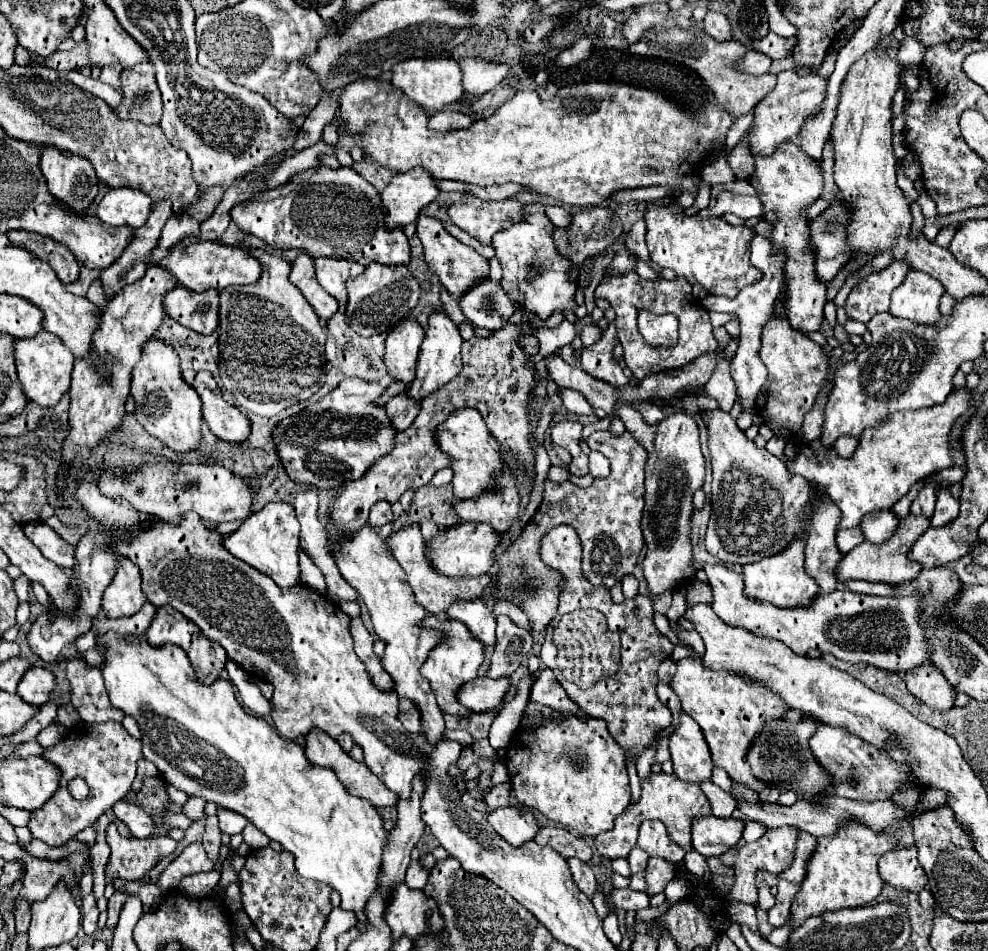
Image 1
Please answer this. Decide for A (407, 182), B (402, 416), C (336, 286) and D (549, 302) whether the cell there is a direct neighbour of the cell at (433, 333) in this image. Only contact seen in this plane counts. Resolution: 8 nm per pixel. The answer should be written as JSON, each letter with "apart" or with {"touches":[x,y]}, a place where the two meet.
{"A":"apart","B":{"touches":[411,396]},"C":"apart","D":"apart"}

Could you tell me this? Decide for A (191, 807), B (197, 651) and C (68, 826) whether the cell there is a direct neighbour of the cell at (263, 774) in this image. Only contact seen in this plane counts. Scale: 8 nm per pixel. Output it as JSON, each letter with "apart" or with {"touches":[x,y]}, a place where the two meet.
{"A":{"touches":[198,796]},"B":{"touches":[186,656]},"C":{"touches":[141,748]}}

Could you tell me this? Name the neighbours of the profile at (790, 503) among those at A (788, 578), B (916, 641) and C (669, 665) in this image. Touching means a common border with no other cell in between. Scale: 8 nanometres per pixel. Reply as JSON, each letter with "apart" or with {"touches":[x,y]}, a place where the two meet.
{"A":{"touches":[803,560]},"B":{"touches":[830,591]},"C":"apart"}

